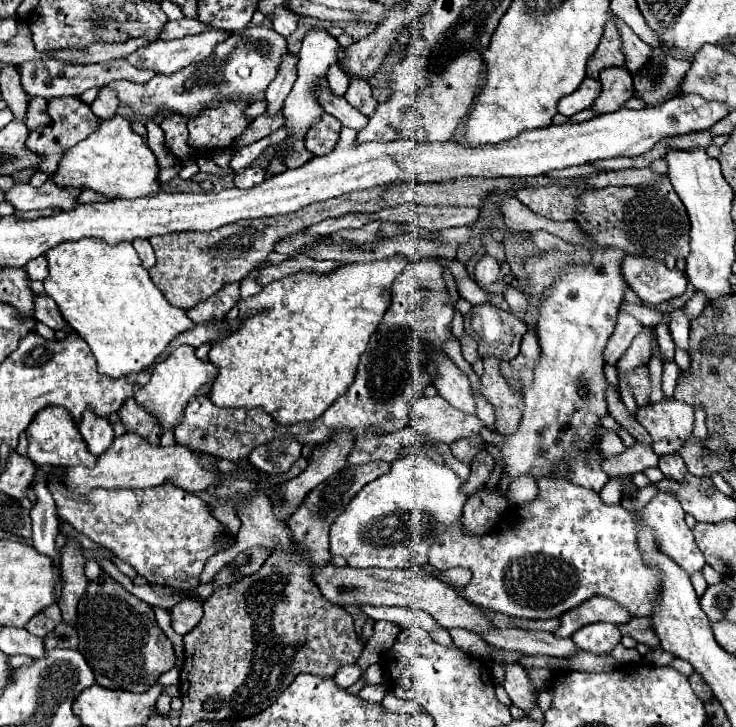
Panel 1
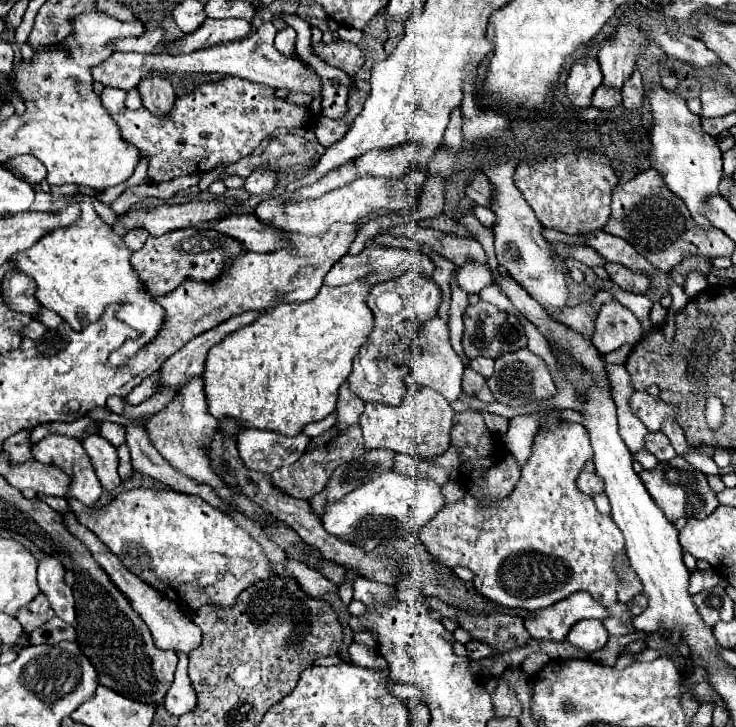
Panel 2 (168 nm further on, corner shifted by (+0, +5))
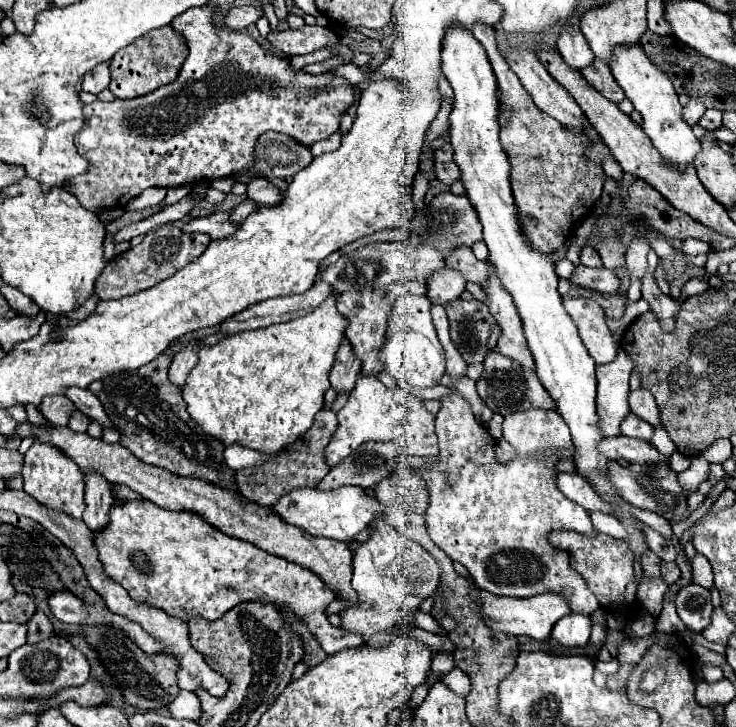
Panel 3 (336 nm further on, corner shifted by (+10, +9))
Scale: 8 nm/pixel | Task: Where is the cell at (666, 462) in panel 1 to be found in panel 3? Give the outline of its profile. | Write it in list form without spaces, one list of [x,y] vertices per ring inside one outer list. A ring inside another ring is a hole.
[[[628,414],[624,420],[622,420],[622,426],[620,426],[622,434],[624,436],[630,436],[630,438],[640,438],[640,440],[650,440],[652,438],[652,426],[648,422],[642,422],[642,418],[638,418],[636,414]]]

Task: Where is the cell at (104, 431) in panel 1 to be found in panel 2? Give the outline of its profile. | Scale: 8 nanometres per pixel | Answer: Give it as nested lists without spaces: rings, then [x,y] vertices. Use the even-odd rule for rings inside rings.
[[[90,434],[82,440],[84,450],[88,452],[88,456],[92,458],[92,466],[96,470],[98,480],[102,482],[104,488],[116,488],[120,484],[120,476],[118,476],[118,452],[116,448],[106,440],[100,438],[98,434]]]

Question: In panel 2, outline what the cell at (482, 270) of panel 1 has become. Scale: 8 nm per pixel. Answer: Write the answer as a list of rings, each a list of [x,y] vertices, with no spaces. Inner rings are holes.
[[[466,262],[458,272],[458,284],[468,294],[478,294],[482,288],[494,282],[494,276],[486,264]]]

